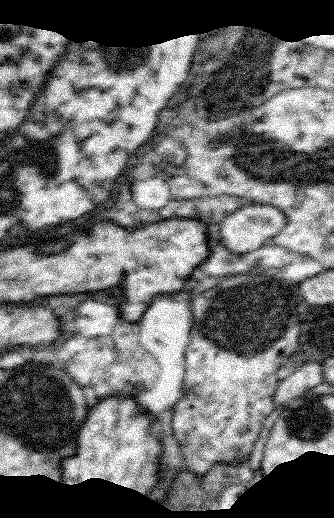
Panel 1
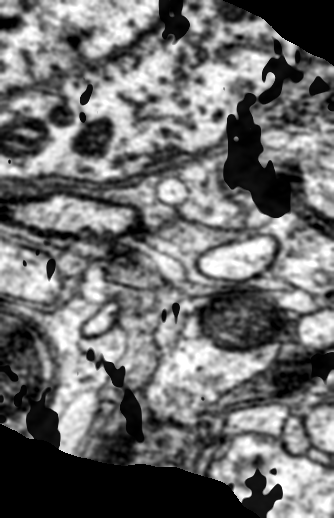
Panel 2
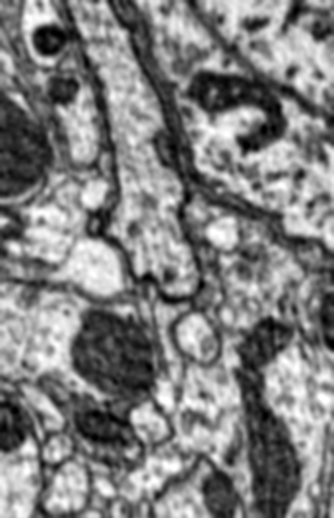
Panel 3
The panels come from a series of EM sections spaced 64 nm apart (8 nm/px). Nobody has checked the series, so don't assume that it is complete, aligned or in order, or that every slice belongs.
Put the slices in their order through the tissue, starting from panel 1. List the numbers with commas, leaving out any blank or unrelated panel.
1, 3, 2

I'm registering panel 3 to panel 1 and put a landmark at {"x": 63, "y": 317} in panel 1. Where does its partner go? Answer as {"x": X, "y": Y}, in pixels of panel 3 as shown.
{"x": 93, "y": 169}

